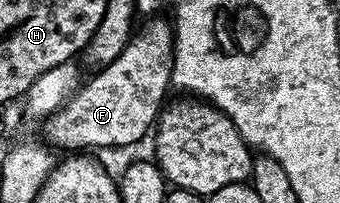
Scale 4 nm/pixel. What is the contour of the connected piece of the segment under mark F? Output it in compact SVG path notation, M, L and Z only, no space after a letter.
M156 16L151 19L152 22L149 26L144 26L135 31L132 35L132 39L128 42L128 47L124 49L119 56L117 56L109 66L97 69L95 71L96 76L90 81L85 81L77 91L72 95L71 98L67 100L59 109L55 111L52 115L49 115L43 123L44 135L43 139L53 147L60 146L62 148L68 149L68 152L80 152L82 148L120 148L122 146L130 146L138 141L140 141L148 132L153 129L155 122L159 119L161 111L165 103L165 96L167 90L170 90L172 81L172 56L174 53L174 26L171 21L168 22L161 16Z

